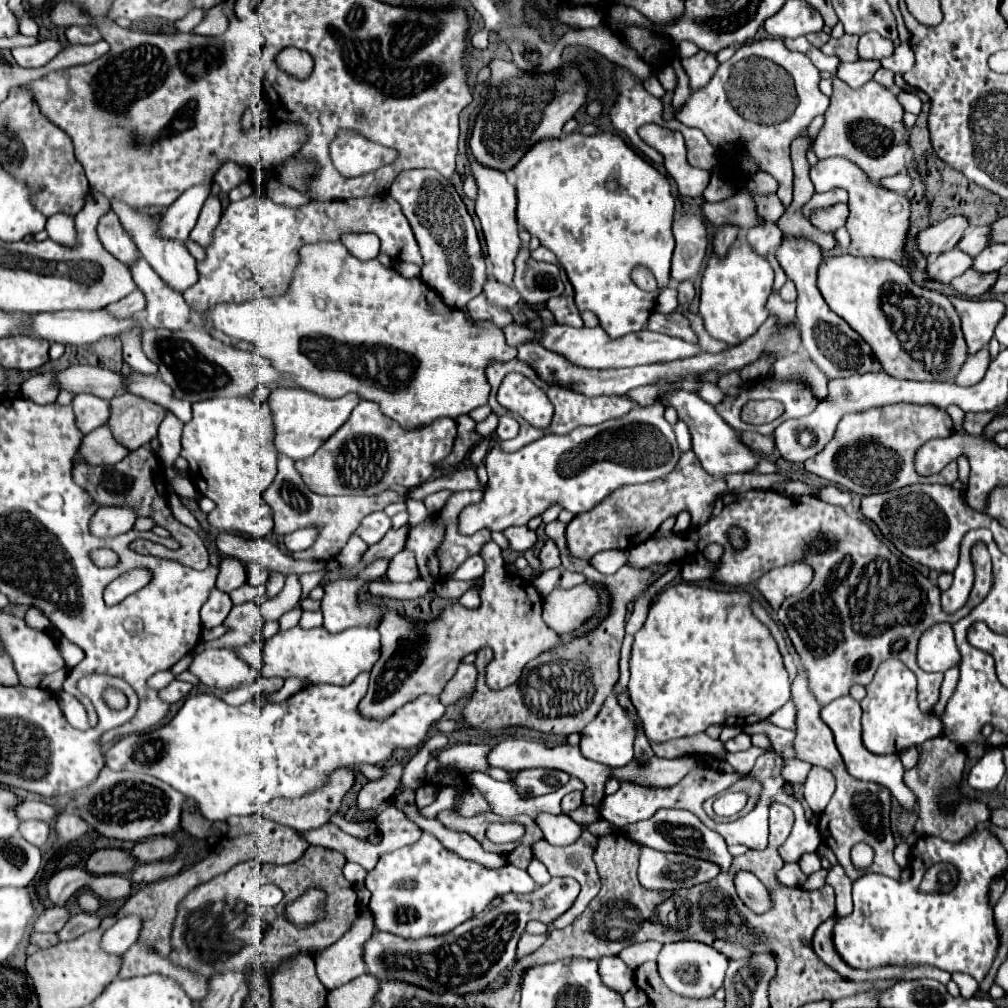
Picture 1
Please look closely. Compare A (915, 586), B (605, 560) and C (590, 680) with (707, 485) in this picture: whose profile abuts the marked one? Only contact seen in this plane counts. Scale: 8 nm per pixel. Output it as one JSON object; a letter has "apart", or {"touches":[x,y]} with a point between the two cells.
{"A":{"touches":[713,509]},"B":{"touches":[608,549]},"C":{"touches":[569,550]}}

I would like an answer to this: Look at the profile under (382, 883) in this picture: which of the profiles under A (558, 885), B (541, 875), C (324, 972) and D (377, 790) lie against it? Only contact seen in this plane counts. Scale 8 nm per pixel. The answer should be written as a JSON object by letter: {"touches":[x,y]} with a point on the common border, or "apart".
{"A":{"touches":[457,925]},"B":{"touches":[531,877]},"C":{"touches":[371,916]},"D":"apart"}

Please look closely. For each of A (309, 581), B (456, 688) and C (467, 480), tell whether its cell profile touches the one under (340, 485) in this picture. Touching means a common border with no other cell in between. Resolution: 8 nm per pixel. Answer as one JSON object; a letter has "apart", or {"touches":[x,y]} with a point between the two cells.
{"A":"apart","B":"apart","C":{"touches":[424,482]}}

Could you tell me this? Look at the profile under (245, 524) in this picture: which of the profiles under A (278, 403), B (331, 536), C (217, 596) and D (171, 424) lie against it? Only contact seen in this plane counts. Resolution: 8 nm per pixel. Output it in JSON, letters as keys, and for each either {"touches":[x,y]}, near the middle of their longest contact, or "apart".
{"A":{"touches":[271,429]},"B":{"touches":[268,487]},"C":"apart","D":{"touches":[180,439]}}

